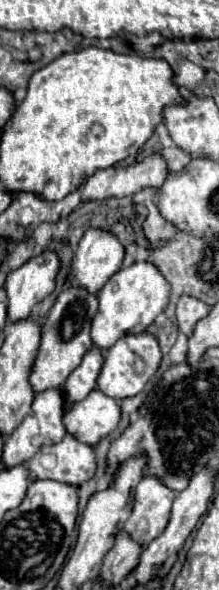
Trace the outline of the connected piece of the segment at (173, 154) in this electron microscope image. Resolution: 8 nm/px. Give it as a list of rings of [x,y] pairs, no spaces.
[[[169,147],[169,149],[163,149],[161,151],[161,157],[165,159],[167,163],[167,169],[169,171],[181,171],[189,161],[191,161],[191,155],[185,153],[183,149],[179,147]]]

